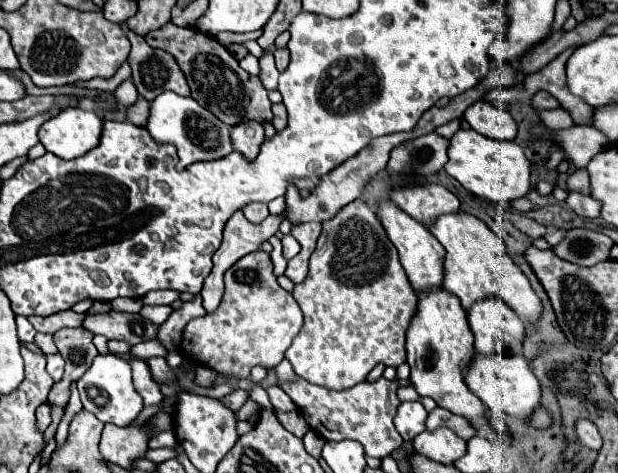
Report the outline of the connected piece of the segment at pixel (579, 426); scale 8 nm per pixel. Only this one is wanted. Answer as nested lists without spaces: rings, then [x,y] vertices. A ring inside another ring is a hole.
[[[577,419],[575,421],[575,435],[589,449],[597,451],[601,447],[601,435],[599,435],[597,427],[591,421],[587,421],[587,419]]]

